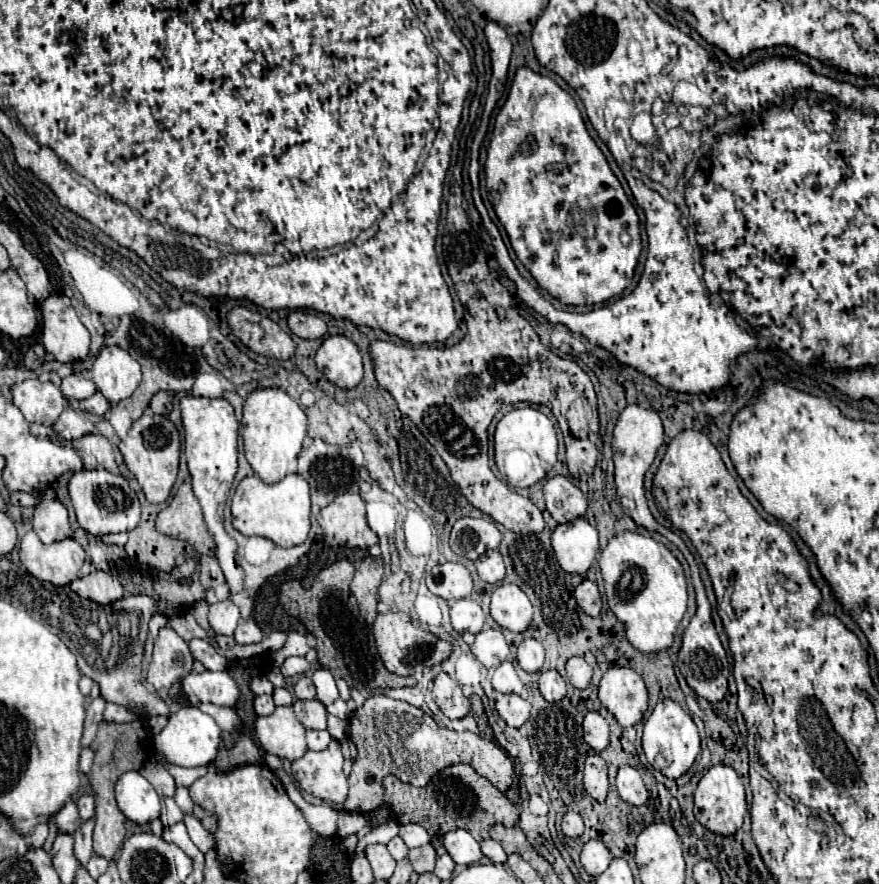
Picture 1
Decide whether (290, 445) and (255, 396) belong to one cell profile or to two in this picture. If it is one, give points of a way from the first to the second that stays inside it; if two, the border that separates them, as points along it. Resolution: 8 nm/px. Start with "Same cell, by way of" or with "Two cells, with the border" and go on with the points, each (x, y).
Same cell, by way of (271, 420)

